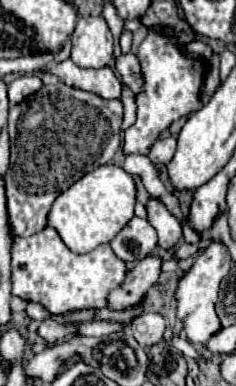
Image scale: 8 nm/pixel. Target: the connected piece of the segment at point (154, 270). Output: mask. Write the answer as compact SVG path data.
M146 257L136 263L132 271L128 271L126 281L116 287L108 295L108 309L110 311L124 311L144 299L148 289L158 281L160 275L160 259L158 257Z

